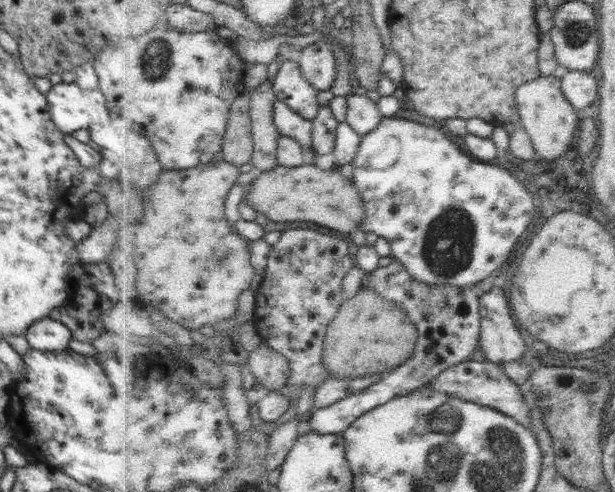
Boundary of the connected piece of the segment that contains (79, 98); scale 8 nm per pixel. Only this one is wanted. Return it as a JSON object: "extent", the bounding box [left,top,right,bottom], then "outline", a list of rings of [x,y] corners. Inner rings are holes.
{"extent":[45,82,91,134],"outline":[[[62,82],[45,96],[51,120],[60,131],[71,134],[78,129],[91,129],[88,113],[84,113],[84,95],[78,85]]]}

